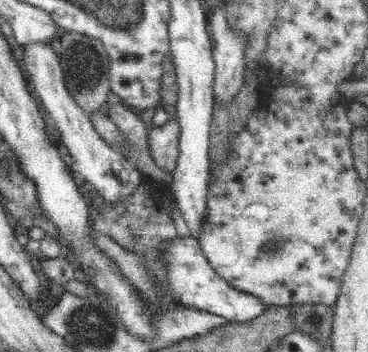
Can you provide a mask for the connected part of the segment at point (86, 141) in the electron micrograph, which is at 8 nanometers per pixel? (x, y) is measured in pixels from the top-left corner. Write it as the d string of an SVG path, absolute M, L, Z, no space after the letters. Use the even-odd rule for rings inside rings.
M55 43L25 44L24 61L29 72L29 78L35 88L34 94L39 96L38 101L43 103L49 115L54 119L55 125L61 135L63 151L67 160L71 163L73 171L79 177L85 179L88 185L109 204L124 201L131 197L131 193L143 184L142 176L136 167L115 147L110 146L95 131L89 114L83 112L71 94L65 83L65 75L61 70L61 60L57 56Z

